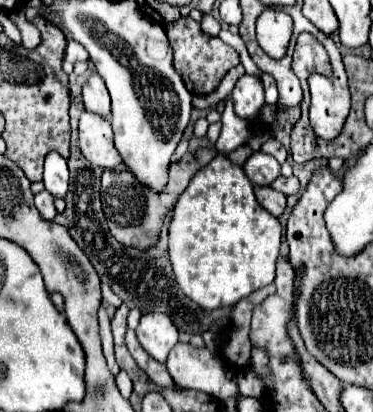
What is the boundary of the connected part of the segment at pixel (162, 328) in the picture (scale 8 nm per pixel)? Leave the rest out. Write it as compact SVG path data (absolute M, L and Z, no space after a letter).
M147 313L137 327L137 339L141 347L159 363L165 363L171 347L177 345L177 329L169 317L159 313Z

